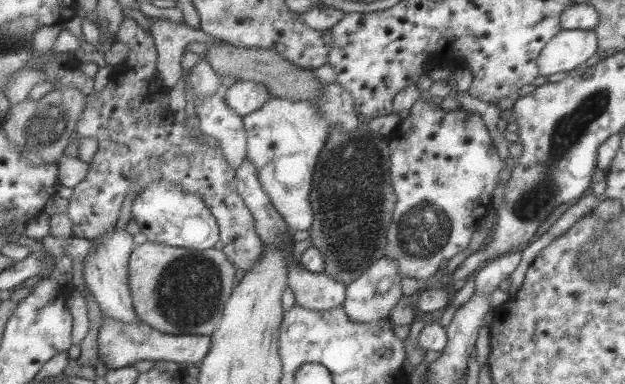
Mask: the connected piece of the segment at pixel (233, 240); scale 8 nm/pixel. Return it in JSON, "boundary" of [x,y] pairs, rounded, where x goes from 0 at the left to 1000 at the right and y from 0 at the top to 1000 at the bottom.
{"boundary":[[[198,44],[189,91],[186,112],[198,120],[206,135],[203,154],[195,167],[195,185],[187,188],[181,201],[181,211],[190,229],[187,229],[187,240],[178,245],[181,260],[171,253],[174,234],[165,240],[162,255],[168,271],[141,263],[122,333],[126,357],[154,357],[158,388],[144,422],[144,440],[138,461],[117,490],[112,516],[109,555],[118,578],[118,615],[154,622],[171,602],[184,599],[198,526],[210,497],[214,500],[214,516],[211,516],[214,526],[229,492],[237,487],[237,479],[251,471],[274,471],[290,482],[299,500],[315,503],[334,534],[334,542],[339,542],[339,552],[352,583],[352,617],[360,664],[376,695],[386,698],[392,711],[402,708],[414,688],[424,635],[411,599],[410,568],[381,497],[378,438],[366,427],[354,380],[339,380],[326,365],[331,349],[322,344],[322,333],[301,328],[298,315],[283,318],[275,286],[264,281],[256,268],[256,255],[272,242],[274,232],[261,224],[253,208],[254,135],[242,78],[235,86],[213,47]]]}

